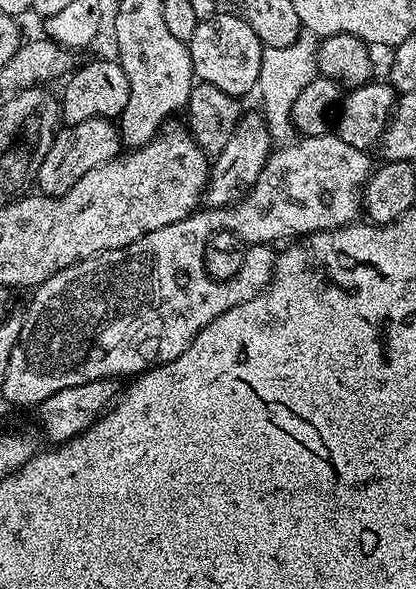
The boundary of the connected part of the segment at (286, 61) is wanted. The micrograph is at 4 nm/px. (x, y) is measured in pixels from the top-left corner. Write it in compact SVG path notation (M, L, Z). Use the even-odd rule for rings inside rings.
M301 37L293 45L284 47L264 47L261 57L261 73L257 84L257 96L263 102L261 114L267 122L267 131L276 144L283 145L293 135L291 126L291 110L293 101L297 101L301 89L309 85L309 81L316 78L317 68L315 66L315 52L317 43L314 38Z

